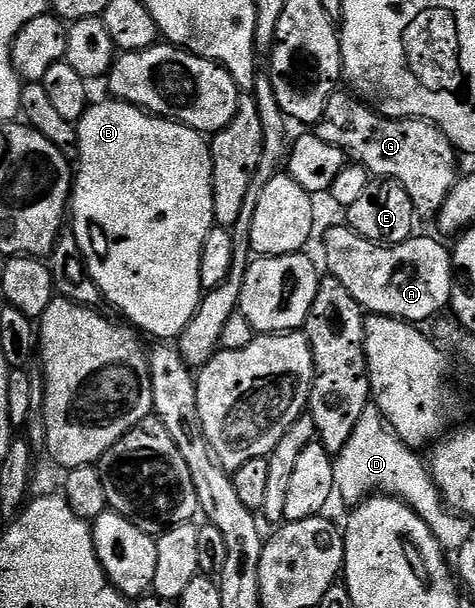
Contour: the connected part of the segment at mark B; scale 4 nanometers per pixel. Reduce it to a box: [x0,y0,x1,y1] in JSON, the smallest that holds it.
[69,97,216,341]

